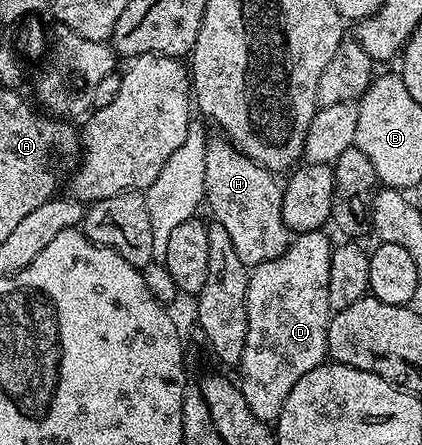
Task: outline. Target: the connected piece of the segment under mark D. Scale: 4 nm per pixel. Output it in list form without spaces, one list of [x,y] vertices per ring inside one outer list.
[[[328,232],[299,233],[290,240],[287,251],[267,263],[252,266],[247,287],[247,339],[243,347],[243,359],[239,366],[241,381],[239,388],[245,396],[247,407],[258,419],[266,423],[276,422],[281,414],[287,395],[291,395],[291,387],[307,375],[307,371],[315,371],[315,367],[326,364],[329,344],[327,331],[331,310],[327,299],[327,287],[331,279],[331,257],[335,248],[329,242]]]

